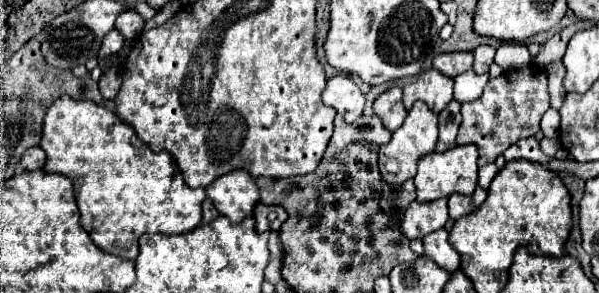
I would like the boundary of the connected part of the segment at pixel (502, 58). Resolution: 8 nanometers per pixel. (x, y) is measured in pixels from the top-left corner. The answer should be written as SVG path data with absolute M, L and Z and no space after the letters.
M506 43L502 47L498 47L496 51L496 63L504 69L504 71L514 71L514 69L524 69L530 65L530 51L526 45L520 43Z

